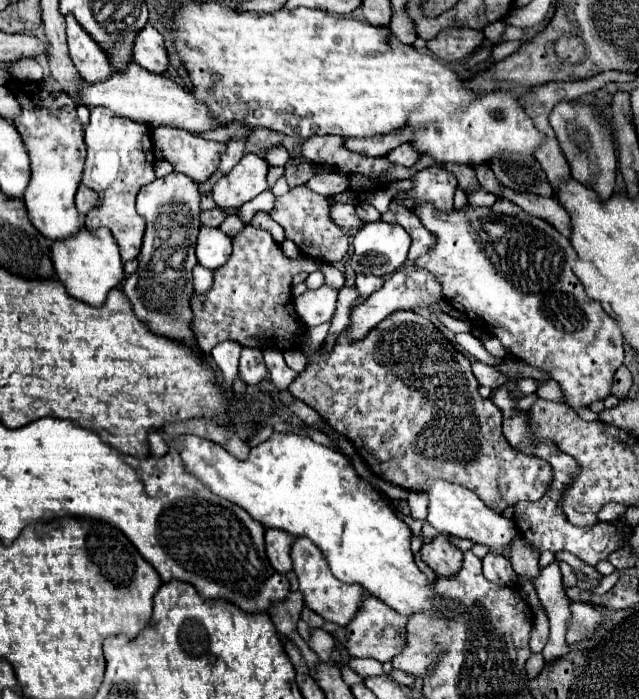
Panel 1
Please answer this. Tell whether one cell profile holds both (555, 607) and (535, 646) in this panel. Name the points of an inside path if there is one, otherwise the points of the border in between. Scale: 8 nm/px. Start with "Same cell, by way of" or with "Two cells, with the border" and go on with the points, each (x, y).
Two cells, with the border (541, 653), (543, 652), (543, 649), (546, 647), (550, 635), (549, 620), (547, 615), (545, 615), (544, 610), (542, 610)

